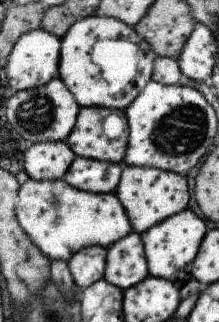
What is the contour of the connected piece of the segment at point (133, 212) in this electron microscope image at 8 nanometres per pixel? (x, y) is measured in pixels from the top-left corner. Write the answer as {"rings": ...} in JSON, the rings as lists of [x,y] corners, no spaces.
{"rings":[[[121,164],[114,194],[126,213],[131,230],[139,235],[165,218],[186,209],[190,200],[188,184],[183,175],[154,167],[133,167],[126,164]]]}

